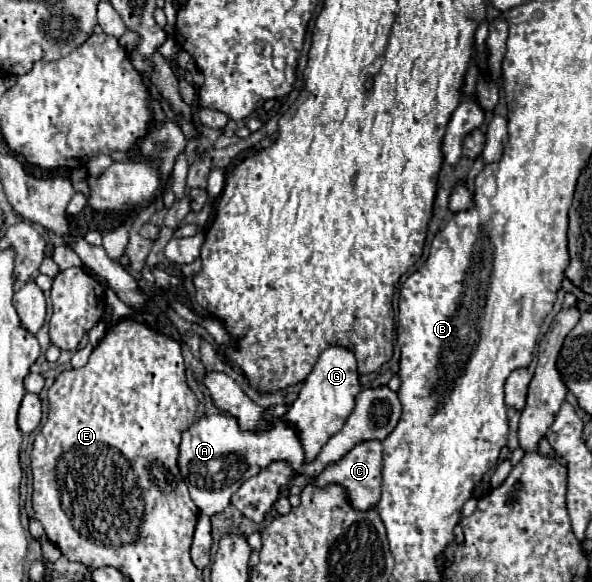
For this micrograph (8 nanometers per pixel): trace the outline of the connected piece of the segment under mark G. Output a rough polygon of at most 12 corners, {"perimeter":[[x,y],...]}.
{"perimeter":[[321,352],[283,422],[305,462],[341,430],[359,394],[353,352]]}

